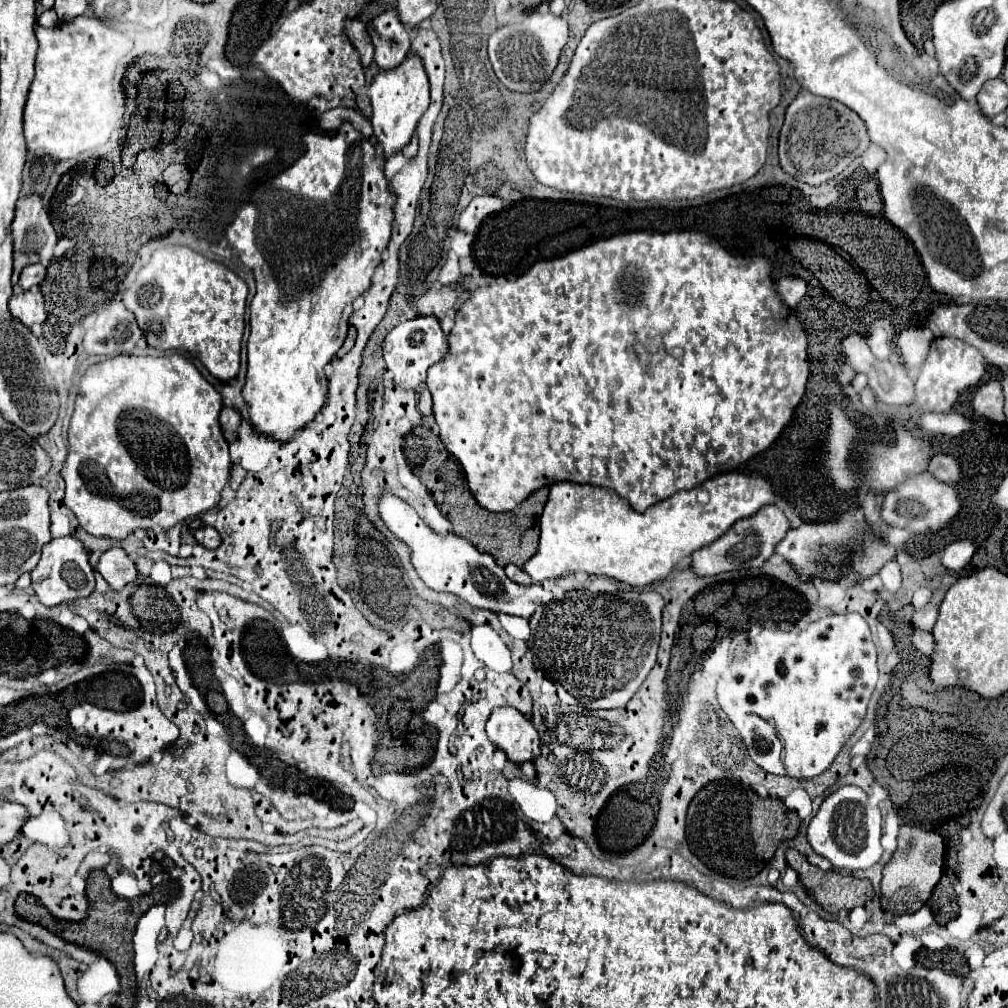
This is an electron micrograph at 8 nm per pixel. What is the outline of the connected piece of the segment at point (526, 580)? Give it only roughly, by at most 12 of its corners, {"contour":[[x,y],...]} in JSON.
{"contour":[[515,564],[505,566],[505,574],[517,584],[531,584],[531,576]]}

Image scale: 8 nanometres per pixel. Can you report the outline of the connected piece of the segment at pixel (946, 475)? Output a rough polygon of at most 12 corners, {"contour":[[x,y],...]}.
{"contour":[[933,456],[931,474],[955,484],[961,478],[959,464],[951,456]]}

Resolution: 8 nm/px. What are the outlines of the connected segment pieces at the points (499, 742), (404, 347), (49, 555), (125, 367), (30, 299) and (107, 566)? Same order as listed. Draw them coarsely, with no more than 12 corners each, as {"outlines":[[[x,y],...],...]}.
{"outlines":[[[495,708],[487,736],[515,764],[541,754],[533,722]],[[435,316],[395,326],[383,358],[397,386],[425,386],[427,368],[447,356]],[[73,536],[43,546],[31,572],[55,606],[95,588],[89,552]],[[181,354],[79,386],[61,470],[93,536],[169,530],[231,478]],[[38,287],[11,296],[13,318],[29,328],[47,318]],[[123,548],[103,552],[97,570],[113,590],[137,578]]]}

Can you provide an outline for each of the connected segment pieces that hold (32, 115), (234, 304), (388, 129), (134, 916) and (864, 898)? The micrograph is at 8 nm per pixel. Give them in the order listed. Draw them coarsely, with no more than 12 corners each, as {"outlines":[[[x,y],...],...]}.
{"outlines":[[[91,16],[35,26],[29,152],[107,142],[115,66],[133,48]],[[187,246],[123,296],[151,348],[239,372],[247,284]],[[417,54],[369,86],[371,124],[385,156],[411,140],[429,108]],[[91,872],[91,912],[55,918],[53,932],[107,956],[137,986],[133,934],[155,900],[115,896],[107,872]],[[795,848],[787,864],[827,912],[873,898],[869,880],[841,876],[807,862]]]}

